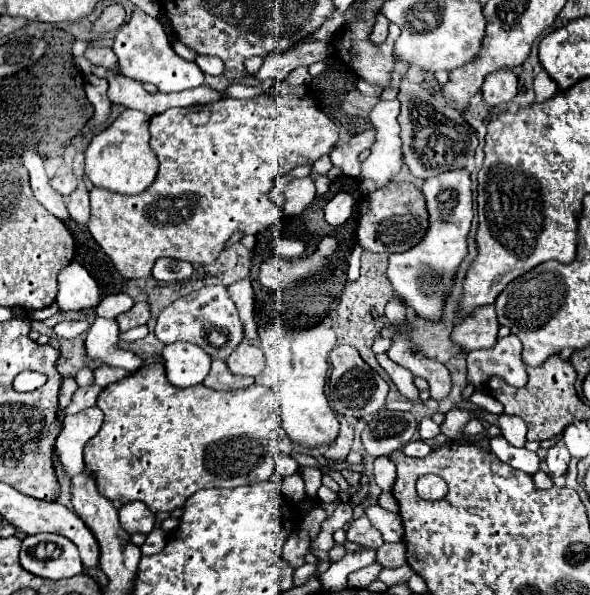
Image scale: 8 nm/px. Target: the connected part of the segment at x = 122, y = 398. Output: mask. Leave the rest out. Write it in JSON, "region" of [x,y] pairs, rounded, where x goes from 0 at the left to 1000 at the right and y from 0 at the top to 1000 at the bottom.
{"region":[[[258,610],[176,650],[163,684],[173,687],[176,711],[142,751],[142,795],[149,792],[159,802],[166,825],[186,842],[241,842],[258,862],[288,862],[339,822],[424,815],[444,798],[458,805],[464,795],[461,751],[451,745],[458,745],[478,708],[468,664],[454,650],[431,644],[414,654],[366,657],[339,644],[302,654],[285,644],[275,610]]]}

